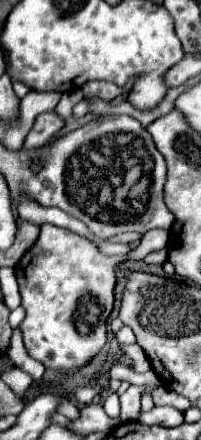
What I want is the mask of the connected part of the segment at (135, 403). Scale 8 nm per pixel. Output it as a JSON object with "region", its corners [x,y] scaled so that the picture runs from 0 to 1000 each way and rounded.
{"region":[[[647,877],[607,900],[597,900],[597,918],[607,918],[607,955],[667,955],[667,945],[697,941],[697,895],[706,886],[766,886],[776,877]]]}

